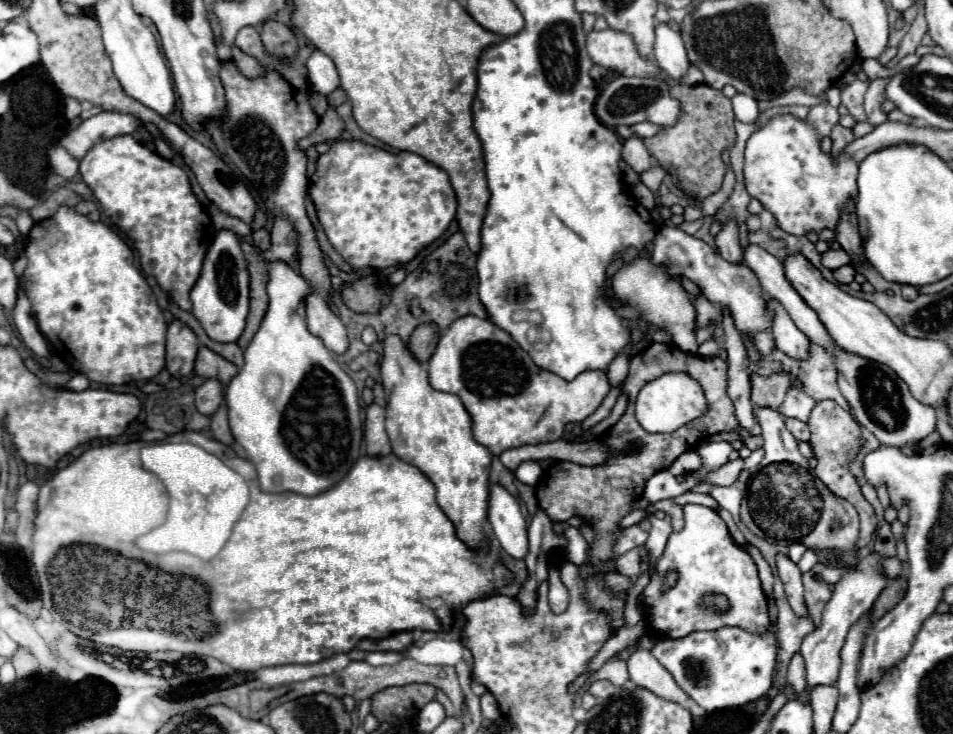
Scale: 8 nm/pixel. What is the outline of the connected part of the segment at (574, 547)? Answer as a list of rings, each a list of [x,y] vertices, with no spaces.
[[[570,526],[560,536],[566,538],[566,542],[568,542],[566,548],[564,548],[564,552],[566,552],[566,558],[570,562],[574,562],[574,564],[588,562],[588,542],[582,538],[582,534],[580,534],[578,528]]]

